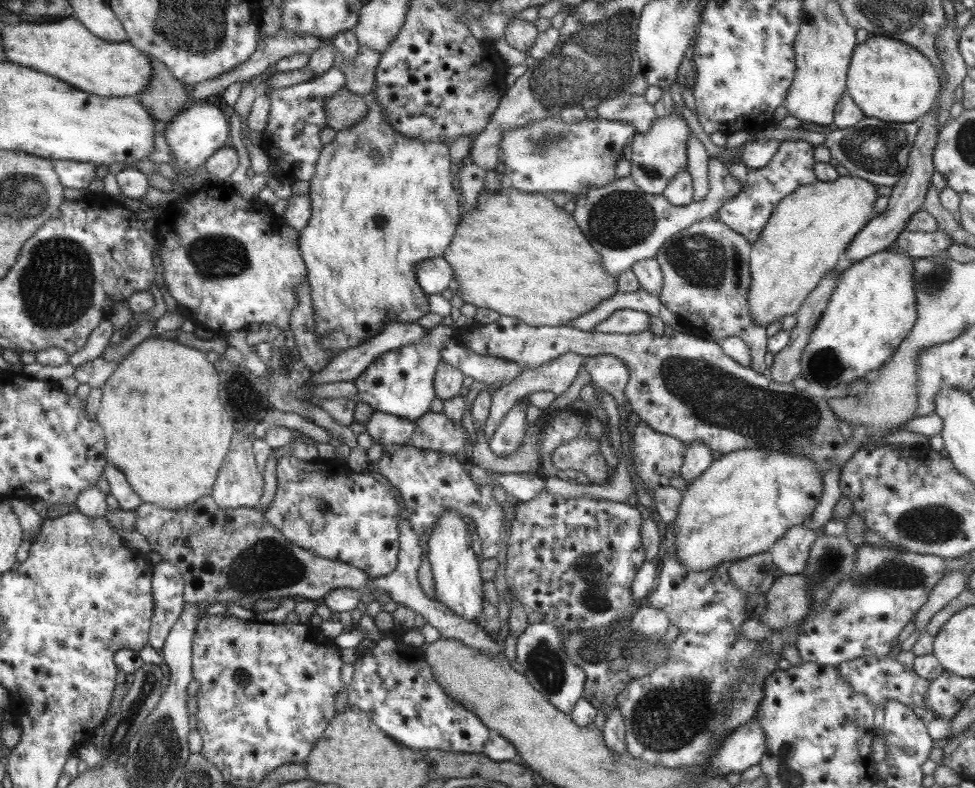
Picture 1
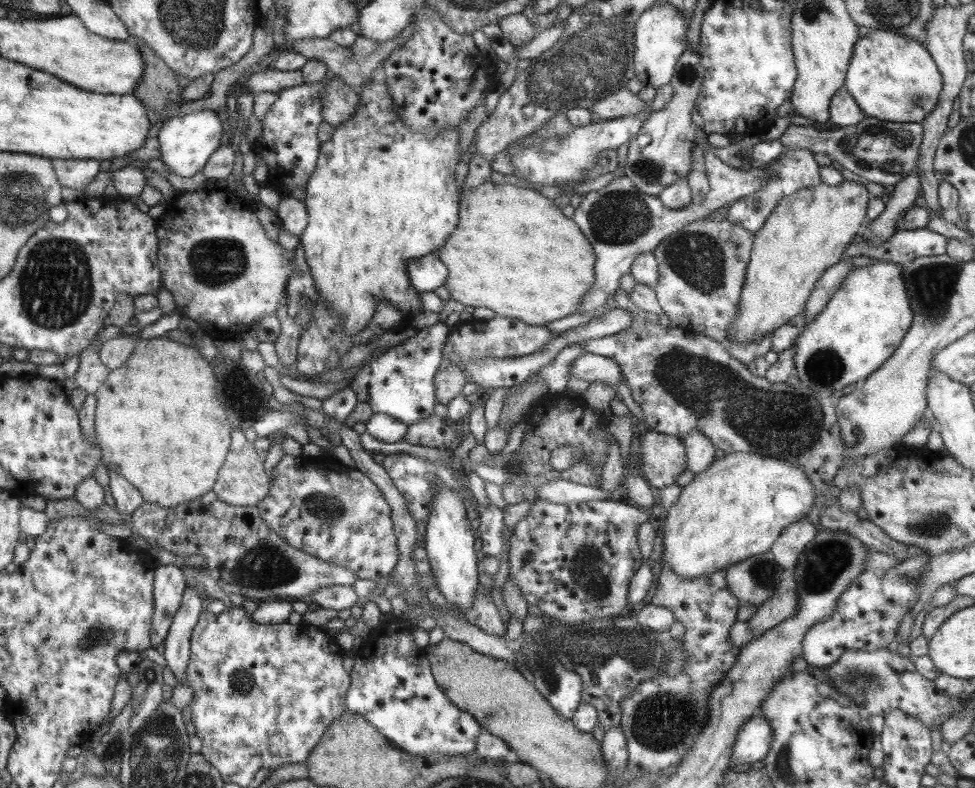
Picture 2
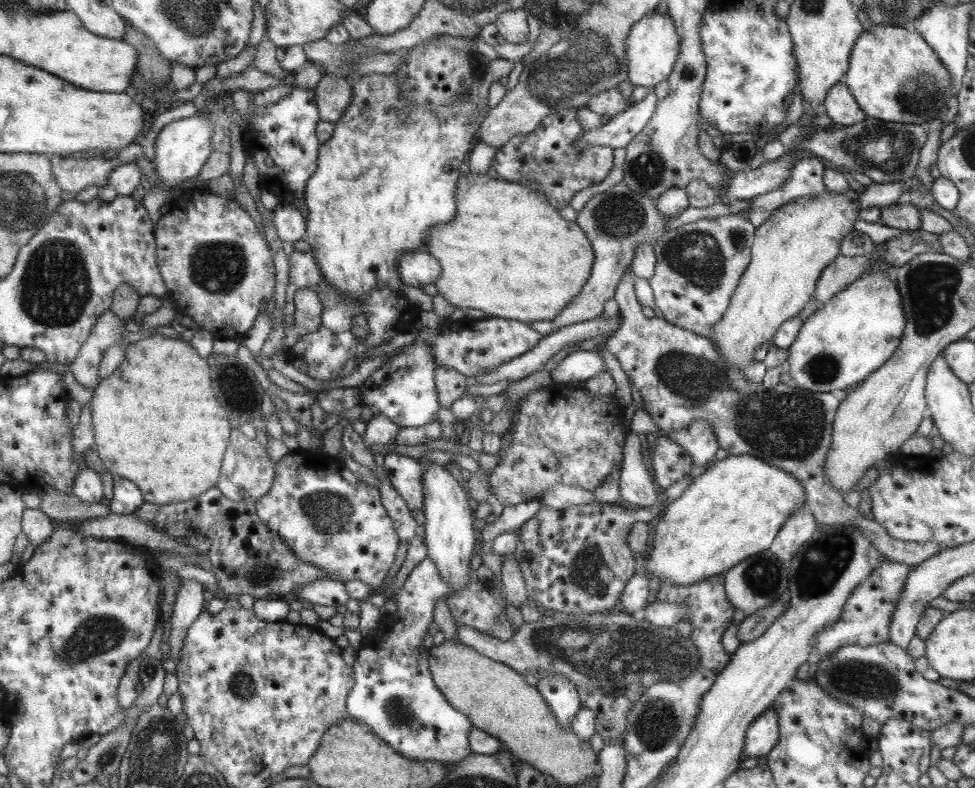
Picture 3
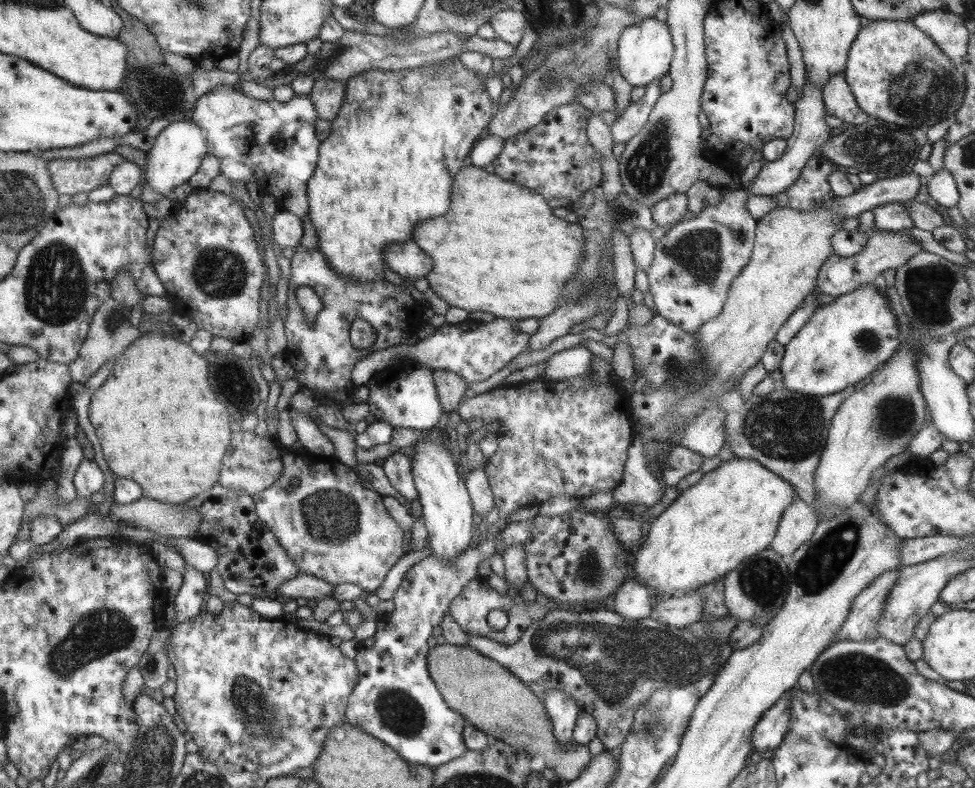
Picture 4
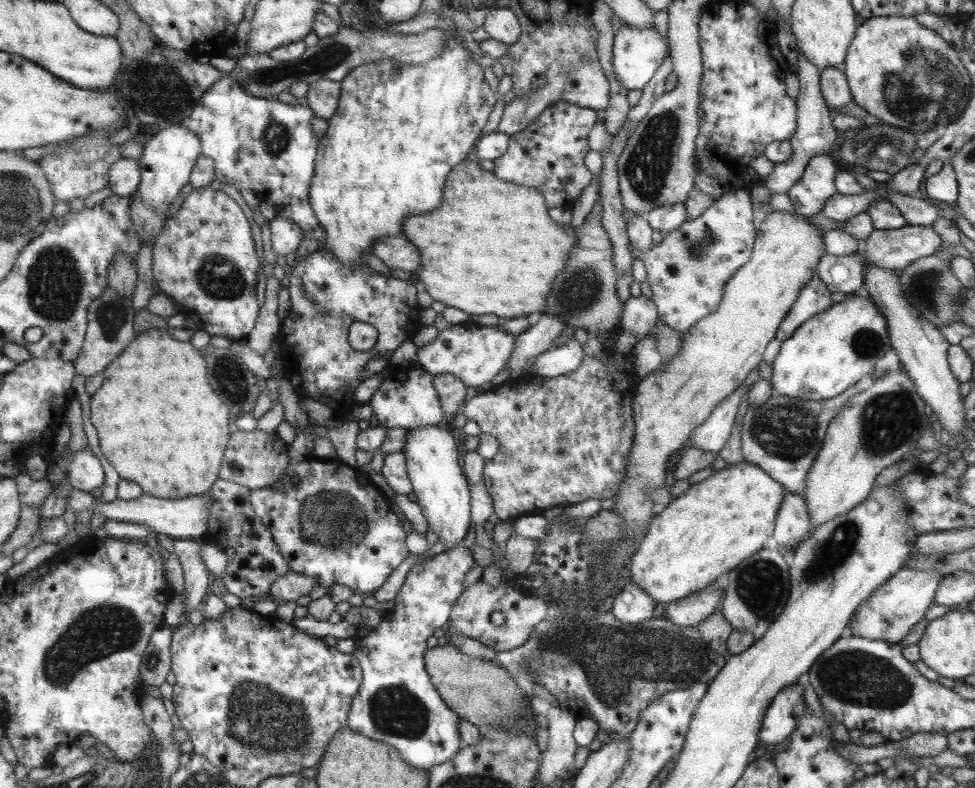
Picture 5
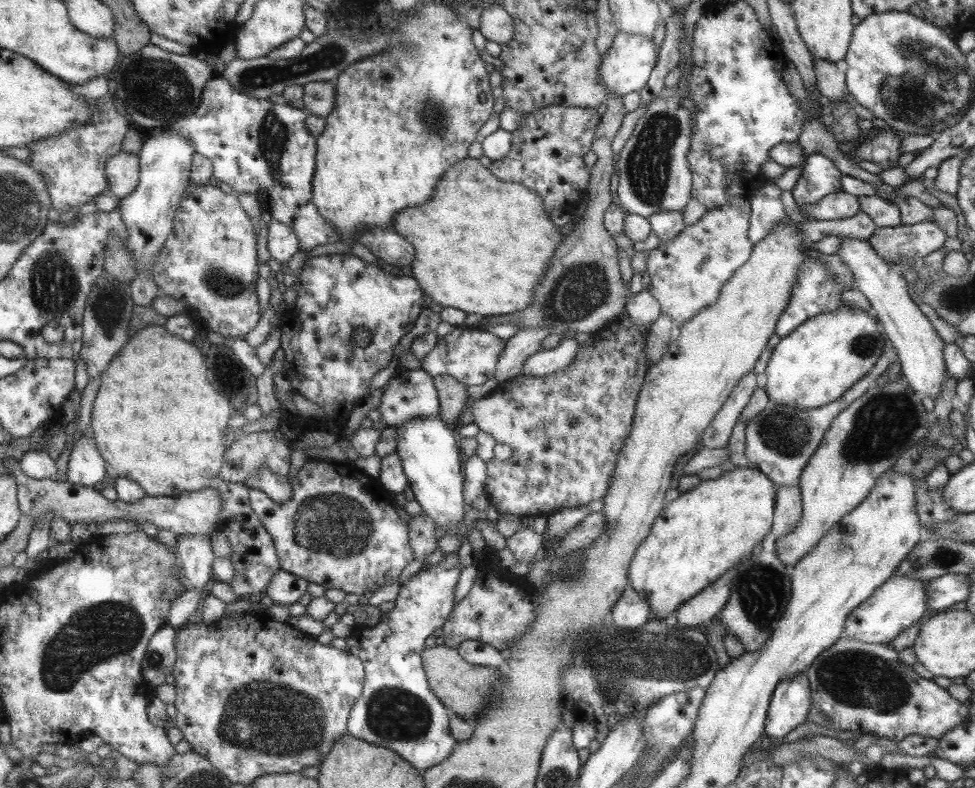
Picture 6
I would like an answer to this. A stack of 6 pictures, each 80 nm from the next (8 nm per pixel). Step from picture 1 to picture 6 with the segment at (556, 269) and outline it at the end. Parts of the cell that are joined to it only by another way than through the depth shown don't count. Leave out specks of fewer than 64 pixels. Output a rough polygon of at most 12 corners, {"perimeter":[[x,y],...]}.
{"perimeter":[[471,158],[392,229],[425,296],[470,320],[529,308],[563,238]]}

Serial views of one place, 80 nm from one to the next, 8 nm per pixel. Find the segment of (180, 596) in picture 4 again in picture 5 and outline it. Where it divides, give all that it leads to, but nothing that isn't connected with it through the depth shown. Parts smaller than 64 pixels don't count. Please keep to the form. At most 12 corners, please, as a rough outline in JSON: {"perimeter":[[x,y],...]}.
{"perimeter":[[173,540],[183,569],[184,604],[197,608],[211,574],[201,561],[199,540]]}

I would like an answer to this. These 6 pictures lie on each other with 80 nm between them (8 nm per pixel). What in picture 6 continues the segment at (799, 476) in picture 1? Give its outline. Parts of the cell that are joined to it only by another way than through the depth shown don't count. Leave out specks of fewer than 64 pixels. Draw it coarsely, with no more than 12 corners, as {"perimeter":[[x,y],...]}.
{"perimeter":[[735,466],[665,504],[627,582],[650,618],[771,532],[775,485]]}

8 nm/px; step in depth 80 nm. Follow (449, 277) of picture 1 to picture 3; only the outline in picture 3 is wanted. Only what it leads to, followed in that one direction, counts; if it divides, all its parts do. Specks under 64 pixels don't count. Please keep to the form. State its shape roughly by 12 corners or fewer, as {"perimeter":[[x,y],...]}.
{"perimeter":[[425,249],[399,256],[401,282],[433,284],[440,263]]}

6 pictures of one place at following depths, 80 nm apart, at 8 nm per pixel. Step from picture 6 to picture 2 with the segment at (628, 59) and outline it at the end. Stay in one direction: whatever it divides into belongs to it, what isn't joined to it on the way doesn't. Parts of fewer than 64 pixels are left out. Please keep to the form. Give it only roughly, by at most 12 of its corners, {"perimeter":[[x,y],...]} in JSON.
{"perimeter":[[668,2],[636,20],[635,80],[671,80],[688,22]]}

